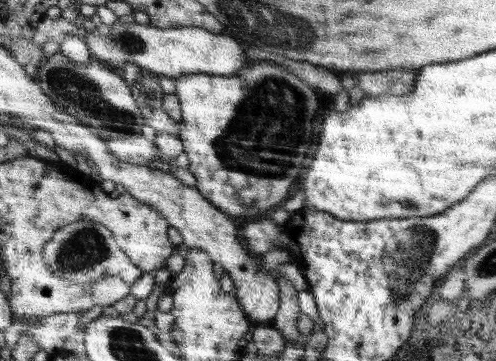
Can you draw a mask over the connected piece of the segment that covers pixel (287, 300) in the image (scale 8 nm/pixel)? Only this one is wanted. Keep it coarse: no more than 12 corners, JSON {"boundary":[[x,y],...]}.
{"boundary":[[277,276],[280,306],[272,326],[298,341],[298,291]]}

